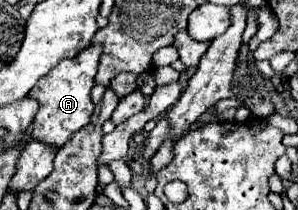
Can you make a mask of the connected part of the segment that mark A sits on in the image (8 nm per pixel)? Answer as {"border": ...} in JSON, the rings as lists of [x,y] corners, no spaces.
{"border":[[[89,46],[85,52],[79,52],[75,58],[61,60],[49,76],[43,76],[35,86],[33,92],[29,92],[31,98],[39,102],[39,110],[35,114],[33,122],[33,140],[61,148],[77,130],[87,126],[91,122],[93,114],[93,102],[91,102],[91,88],[93,88],[93,76],[97,74],[97,60],[101,56],[101,48]]]}

